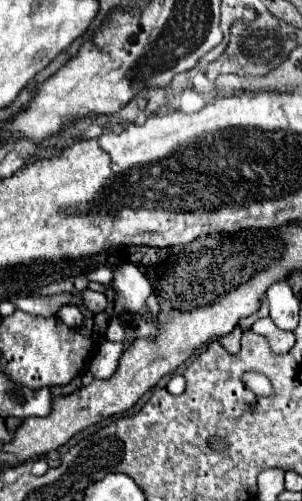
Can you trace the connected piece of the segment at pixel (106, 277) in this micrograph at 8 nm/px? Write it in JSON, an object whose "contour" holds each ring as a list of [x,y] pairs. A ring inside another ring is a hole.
{"contour":[[[99,266],[95,270],[89,270],[87,272],[87,278],[93,280],[93,282],[99,282],[99,284],[111,284],[111,270],[105,268],[105,266]]]}

